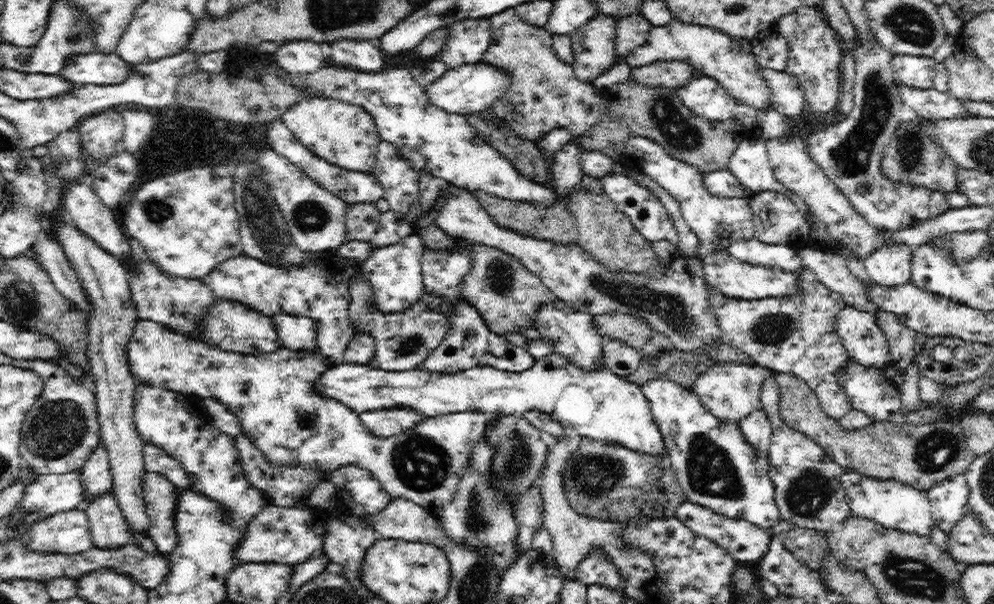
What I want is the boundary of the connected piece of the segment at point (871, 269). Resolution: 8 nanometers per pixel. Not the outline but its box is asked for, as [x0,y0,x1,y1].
[863,244,913,286]

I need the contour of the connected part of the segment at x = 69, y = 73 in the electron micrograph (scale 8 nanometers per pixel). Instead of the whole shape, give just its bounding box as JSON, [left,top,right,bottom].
[60,51,132,85]

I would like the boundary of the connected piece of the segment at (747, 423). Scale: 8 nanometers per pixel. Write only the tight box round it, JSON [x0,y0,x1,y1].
[739,408,774,452]

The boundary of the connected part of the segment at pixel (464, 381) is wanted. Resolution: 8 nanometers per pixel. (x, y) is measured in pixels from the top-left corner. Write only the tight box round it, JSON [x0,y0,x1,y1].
[317,352,668,462]

